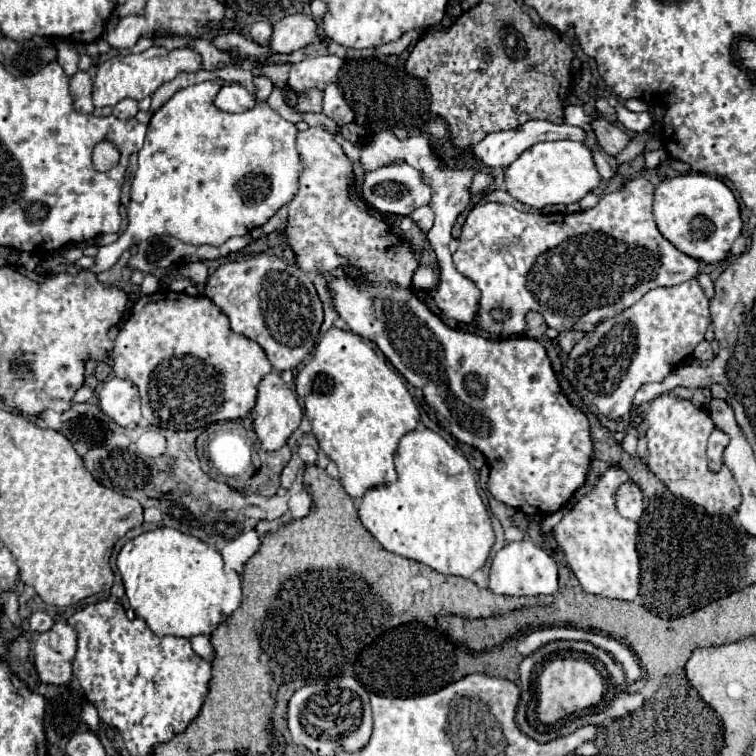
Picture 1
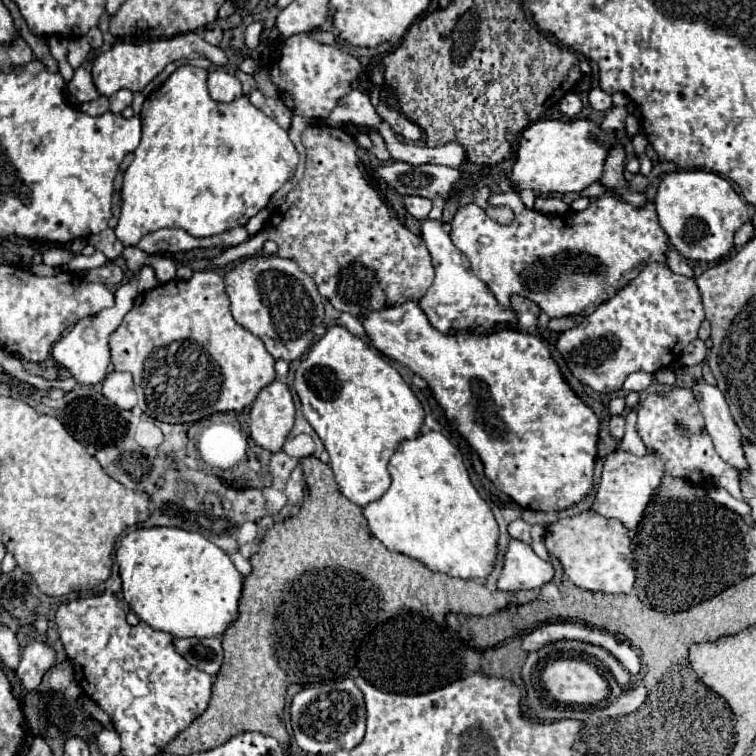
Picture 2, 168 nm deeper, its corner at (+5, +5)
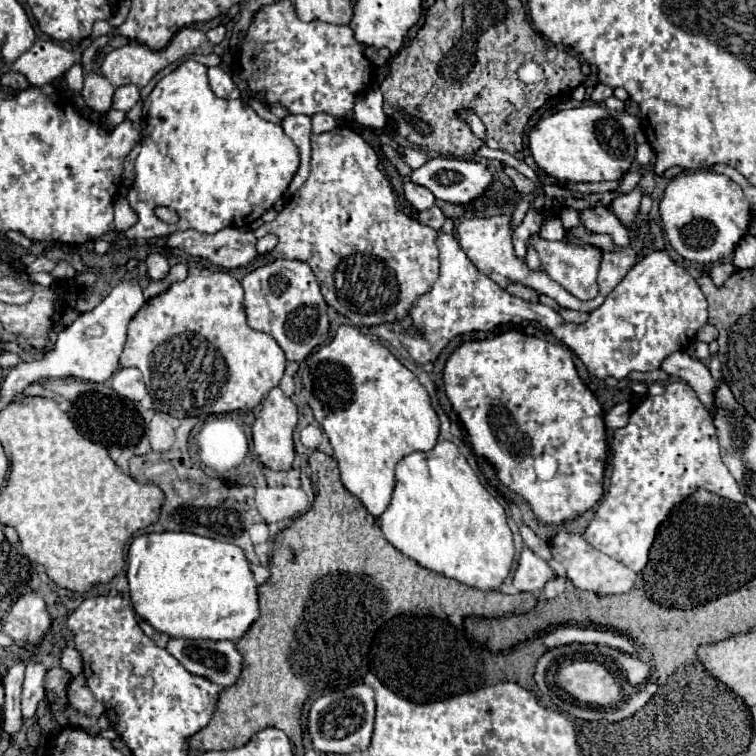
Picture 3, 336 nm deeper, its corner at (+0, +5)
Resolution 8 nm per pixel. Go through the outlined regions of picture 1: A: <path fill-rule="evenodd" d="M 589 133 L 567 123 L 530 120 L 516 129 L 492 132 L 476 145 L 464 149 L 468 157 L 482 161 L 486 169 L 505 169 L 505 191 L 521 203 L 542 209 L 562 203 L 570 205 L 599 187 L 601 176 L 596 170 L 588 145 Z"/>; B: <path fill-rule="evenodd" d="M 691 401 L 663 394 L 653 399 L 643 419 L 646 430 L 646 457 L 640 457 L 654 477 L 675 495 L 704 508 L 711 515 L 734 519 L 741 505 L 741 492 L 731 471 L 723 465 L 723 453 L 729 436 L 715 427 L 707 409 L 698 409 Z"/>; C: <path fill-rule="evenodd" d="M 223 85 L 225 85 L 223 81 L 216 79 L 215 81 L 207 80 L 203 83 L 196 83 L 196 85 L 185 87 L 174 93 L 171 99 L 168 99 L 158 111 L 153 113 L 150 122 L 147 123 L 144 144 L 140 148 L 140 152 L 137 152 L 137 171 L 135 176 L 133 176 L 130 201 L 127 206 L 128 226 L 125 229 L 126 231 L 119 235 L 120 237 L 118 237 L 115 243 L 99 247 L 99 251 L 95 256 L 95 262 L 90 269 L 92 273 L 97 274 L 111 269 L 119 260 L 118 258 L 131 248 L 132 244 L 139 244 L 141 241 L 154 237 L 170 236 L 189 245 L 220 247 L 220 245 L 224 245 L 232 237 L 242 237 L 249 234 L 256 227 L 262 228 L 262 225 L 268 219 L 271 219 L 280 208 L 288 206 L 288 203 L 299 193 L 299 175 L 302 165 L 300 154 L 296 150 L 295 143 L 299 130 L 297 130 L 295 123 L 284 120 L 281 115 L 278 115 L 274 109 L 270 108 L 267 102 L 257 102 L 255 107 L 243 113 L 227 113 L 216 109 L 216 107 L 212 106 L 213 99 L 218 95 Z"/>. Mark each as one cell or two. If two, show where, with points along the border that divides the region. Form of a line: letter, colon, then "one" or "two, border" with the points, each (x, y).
A: two, border (587, 143), (571, 139), (542, 140), (526, 148), (505, 170)
B: two, border (715, 427), (708, 438), (706, 458), (708, 465), (713, 470), (722, 465)
C: one

